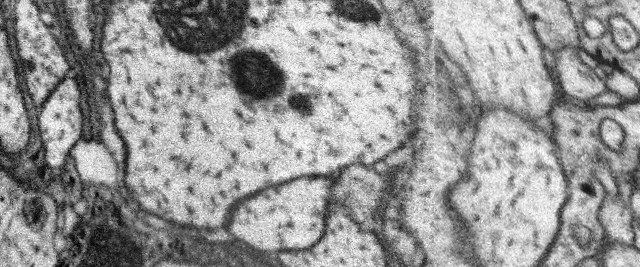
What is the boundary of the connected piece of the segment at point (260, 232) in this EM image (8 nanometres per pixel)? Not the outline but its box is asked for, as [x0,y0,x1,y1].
[228,177,336,251]

